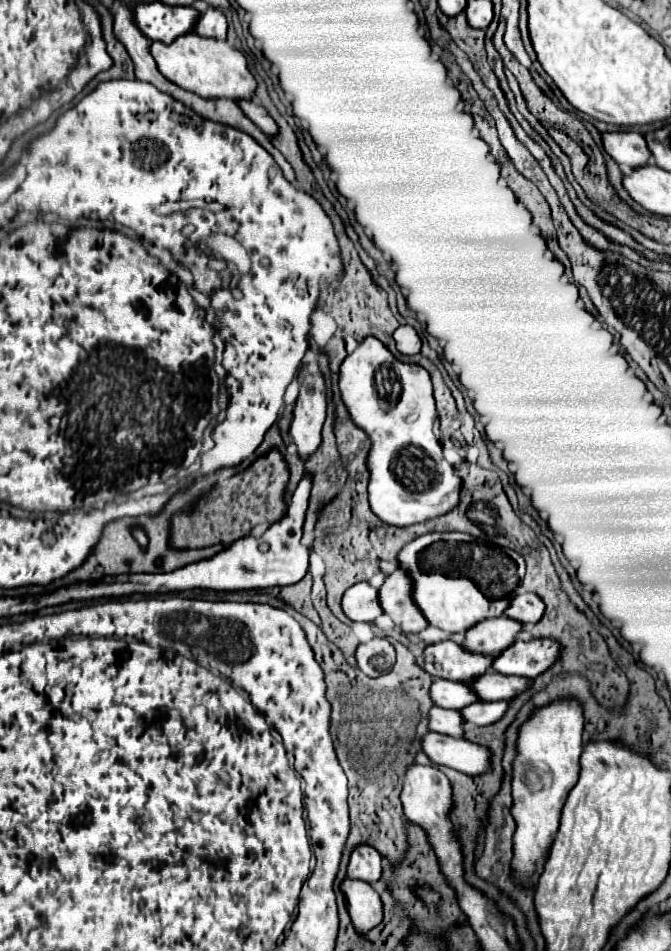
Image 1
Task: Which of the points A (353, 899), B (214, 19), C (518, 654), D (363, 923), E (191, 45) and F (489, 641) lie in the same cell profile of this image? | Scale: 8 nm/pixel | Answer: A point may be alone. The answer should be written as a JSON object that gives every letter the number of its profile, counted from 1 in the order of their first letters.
{"A":1,"B":2,"C":3,"D":1,"E":4,"F":5}

